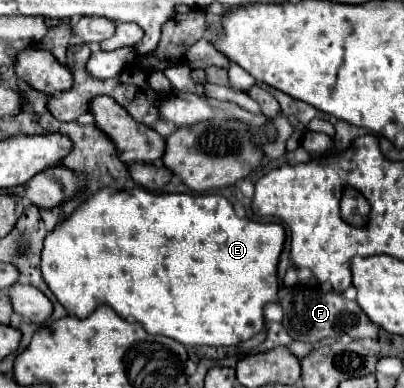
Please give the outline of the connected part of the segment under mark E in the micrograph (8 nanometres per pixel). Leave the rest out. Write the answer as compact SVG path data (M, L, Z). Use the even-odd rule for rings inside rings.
M103 188L85 200L65 222L61 222L45 238L45 248L41 252L41 272L57 300L77 318L87 318L97 306L111 306L121 318L135 318L149 330L149 334L169 336L185 346L235 346L259 334L265 326L265 306L277 300L279 282L277 282L277 264L279 254L285 244L285 230L281 224L259 224L249 218L239 218L233 212L233 206L227 198L219 194L157 194L145 188L133 190L109 190Z

